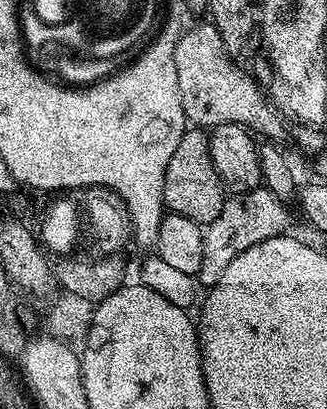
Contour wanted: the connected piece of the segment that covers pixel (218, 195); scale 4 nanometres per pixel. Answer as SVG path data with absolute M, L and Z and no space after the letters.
M188 129L180 137L180 145L176 145L176 153L172 153L164 173L162 202L165 210L205 225L220 217L220 209L227 198L227 192L216 173L216 165L212 165L209 134L202 129Z

